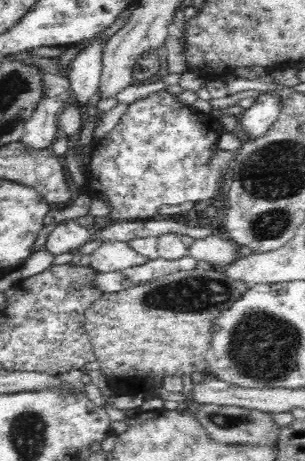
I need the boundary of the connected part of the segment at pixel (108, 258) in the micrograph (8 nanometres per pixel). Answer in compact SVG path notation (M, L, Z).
M111 241L104 242L98 249L91 253L90 266L96 272L117 272L131 267L140 267L148 263L149 257L140 255L128 242Z

